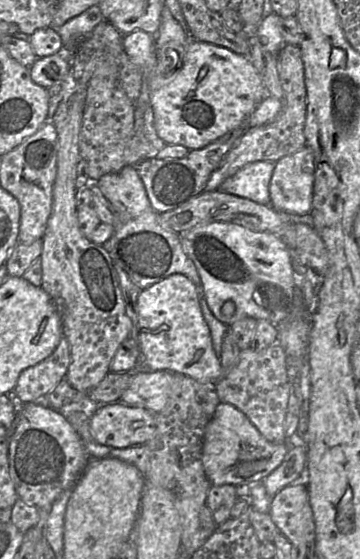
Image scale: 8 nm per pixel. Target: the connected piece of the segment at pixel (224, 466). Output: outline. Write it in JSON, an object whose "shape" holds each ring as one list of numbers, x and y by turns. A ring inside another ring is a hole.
{"shape":[[220,402,205,427,202,465,211,485,238,485,259,481,283,461,289,446,267,441,247,416,231,404]]}

